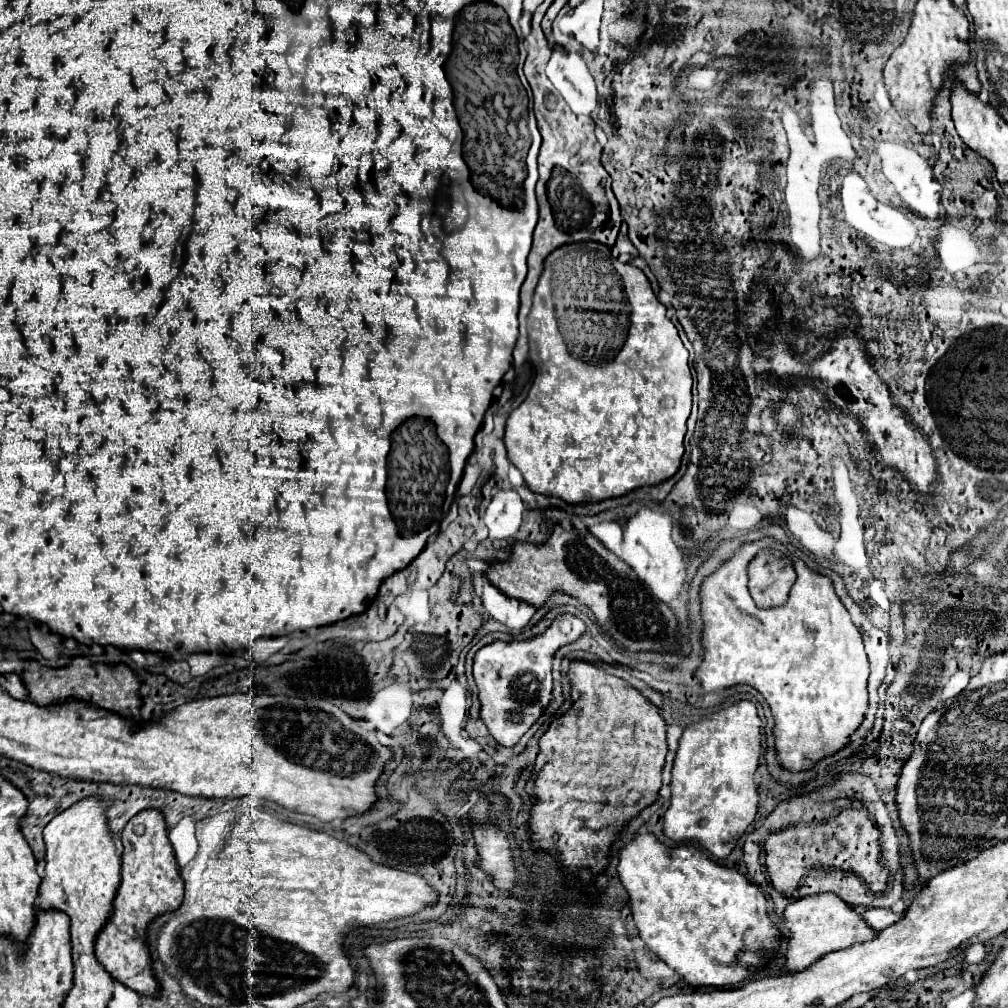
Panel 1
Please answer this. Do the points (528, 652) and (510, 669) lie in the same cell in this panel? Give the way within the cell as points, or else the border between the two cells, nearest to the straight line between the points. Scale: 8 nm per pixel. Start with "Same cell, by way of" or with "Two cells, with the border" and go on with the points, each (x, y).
Same cell, by way of (517, 658)

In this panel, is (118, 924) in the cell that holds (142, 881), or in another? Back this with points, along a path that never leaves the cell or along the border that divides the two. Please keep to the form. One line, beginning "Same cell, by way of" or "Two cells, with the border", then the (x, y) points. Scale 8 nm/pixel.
Same cell, by way of (129, 903)

